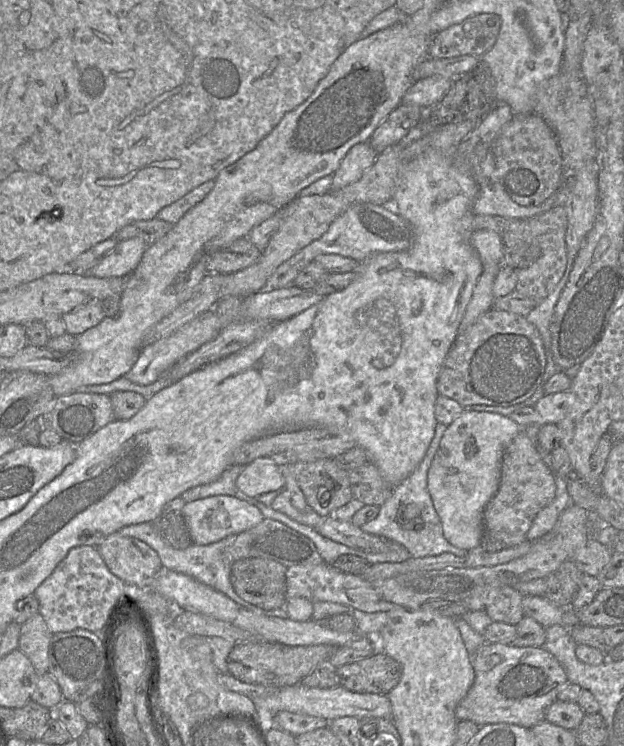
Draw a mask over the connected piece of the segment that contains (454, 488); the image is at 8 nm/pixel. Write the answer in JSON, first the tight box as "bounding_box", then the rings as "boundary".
{"bounding_box":[427,410,521,550],"boundary":[[[466,410],[447,426],[428,471],[427,489],[451,545],[471,550],[482,543],[484,509],[499,489],[504,451],[521,429],[508,417]]]}

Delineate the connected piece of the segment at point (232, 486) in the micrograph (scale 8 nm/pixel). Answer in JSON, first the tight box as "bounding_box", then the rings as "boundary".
{"bounding_box":[180,465,243,503],"boundary":[[[241,465],[230,466],[217,480],[190,488],[183,492],[180,497],[186,503],[219,495],[229,495],[239,498],[242,493],[239,492],[236,486],[236,480],[243,467]]]}

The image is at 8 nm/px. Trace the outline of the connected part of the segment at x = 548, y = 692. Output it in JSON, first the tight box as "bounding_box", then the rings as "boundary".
{"bounding_box":[455,643,568,729],"boundary":[[[484,643],[472,657],[475,680],[455,709],[458,722],[471,721],[478,726],[508,723],[531,729],[545,720],[547,708],[558,700],[558,693],[568,683],[557,659],[543,647],[517,647]]]}

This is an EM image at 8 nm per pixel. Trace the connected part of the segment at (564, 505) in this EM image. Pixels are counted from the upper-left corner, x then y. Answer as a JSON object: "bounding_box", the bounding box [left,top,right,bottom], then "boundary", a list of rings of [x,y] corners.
{"bounding_box":[527,476,571,541],"boundary":[[[555,476],[556,493],[553,501],[544,507],[534,518],[527,532],[527,541],[536,541],[555,526],[560,515],[569,507],[571,498],[567,491],[566,479]]]}

